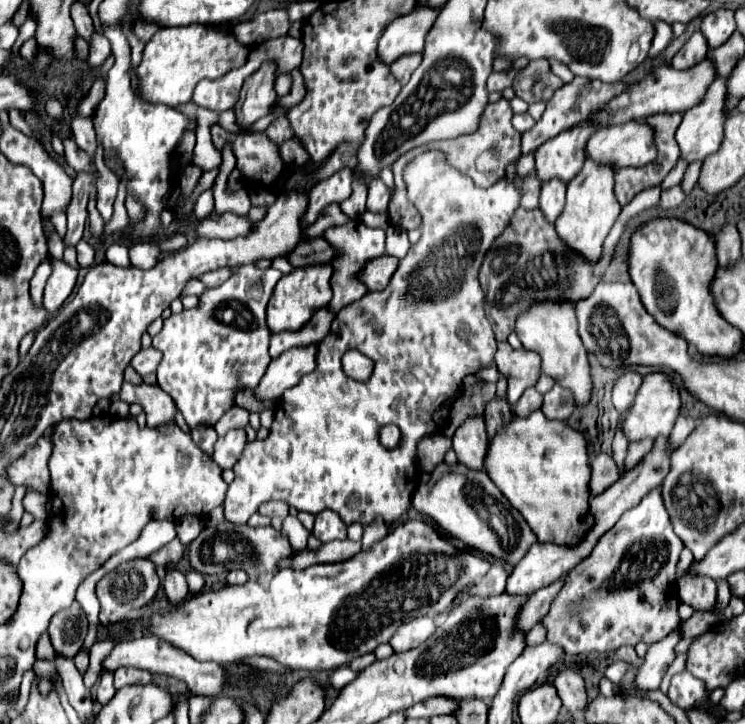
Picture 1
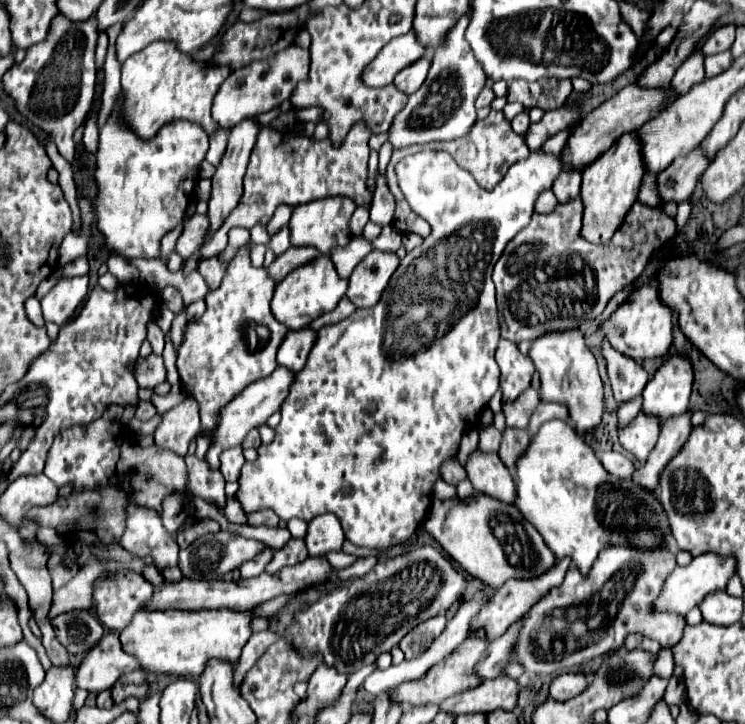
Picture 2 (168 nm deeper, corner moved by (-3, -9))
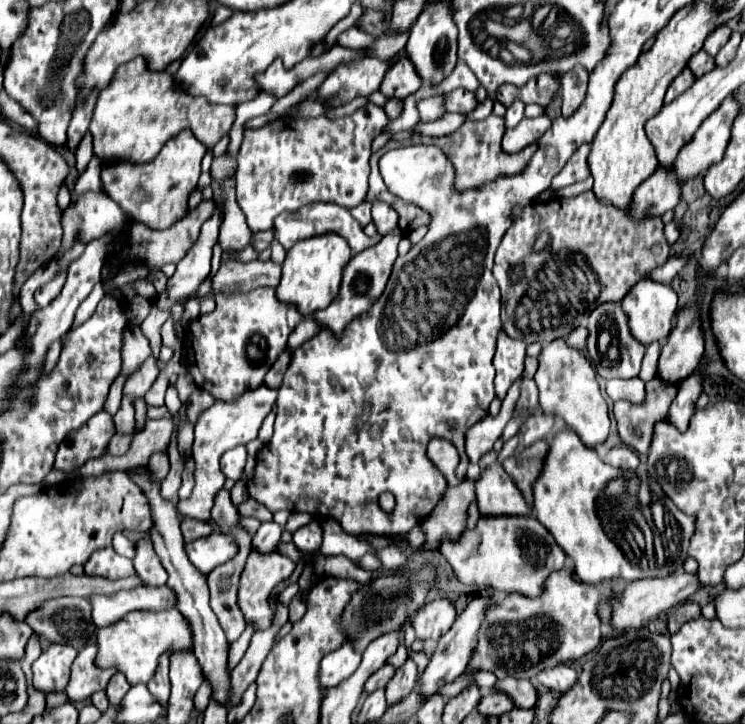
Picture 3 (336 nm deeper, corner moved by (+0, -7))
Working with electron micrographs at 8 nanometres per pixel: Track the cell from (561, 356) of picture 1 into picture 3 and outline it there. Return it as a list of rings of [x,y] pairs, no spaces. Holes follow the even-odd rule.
[[[563,339],[543,347],[535,381],[539,387],[539,411],[543,415],[561,417],[565,425],[573,429],[587,447],[597,447],[607,441],[611,431],[607,403],[599,391],[591,363],[579,351],[567,347]]]

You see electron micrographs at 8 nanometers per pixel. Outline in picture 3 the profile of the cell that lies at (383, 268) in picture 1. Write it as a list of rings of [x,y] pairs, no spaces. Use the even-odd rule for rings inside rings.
[[[393,231],[389,235],[385,235],[377,245],[357,253],[351,257],[351,261],[345,265],[345,273],[343,273],[343,281],[341,281],[341,289],[337,293],[337,297],[331,301],[329,307],[317,311],[311,315],[311,319],[323,327],[323,329],[329,329],[333,335],[341,335],[345,331],[345,327],[359,315],[367,313],[373,305],[373,301],[377,301],[377,297],[381,297],[385,285],[387,285],[387,279],[389,279],[389,273],[391,273],[391,267],[397,259],[397,245],[401,241],[401,231]]]

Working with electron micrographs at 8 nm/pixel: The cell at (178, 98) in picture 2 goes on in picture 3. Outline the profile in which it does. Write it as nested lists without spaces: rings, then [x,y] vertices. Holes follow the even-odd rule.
[[[135,57],[119,65],[111,83],[99,93],[89,133],[93,137],[93,153],[105,167],[119,161],[149,163],[161,147],[183,129],[191,129],[207,149],[213,149],[217,141],[231,131],[233,121],[235,107],[209,105],[209,101],[205,103],[203,99],[173,93],[173,77],[167,71],[153,73],[145,69],[143,57]]]

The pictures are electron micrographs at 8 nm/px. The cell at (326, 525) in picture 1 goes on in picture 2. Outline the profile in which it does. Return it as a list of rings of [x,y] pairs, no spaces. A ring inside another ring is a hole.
[[[318,515],[310,521],[306,547],[310,555],[324,555],[328,551],[340,551],[344,543],[344,531],[334,515]]]

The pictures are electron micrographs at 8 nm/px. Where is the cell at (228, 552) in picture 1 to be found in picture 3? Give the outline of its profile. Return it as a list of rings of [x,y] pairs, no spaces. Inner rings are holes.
[[[213,531],[207,537],[199,537],[185,545],[189,559],[203,573],[213,571],[217,565],[229,561],[237,553],[237,545],[231,537],[225,537],[221,531]]]

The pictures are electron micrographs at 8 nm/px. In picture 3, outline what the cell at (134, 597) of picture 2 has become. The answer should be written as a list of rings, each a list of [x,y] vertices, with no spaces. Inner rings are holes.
[[[103,547],[97,549],[85,563],[85,573],[95,575],[95,577],[109,577],[109,579],[117,579],[117,577],[129,577],[135,575],[133,563],[127,557],[121,557],[119,553],[115,553],[115,549]]]

